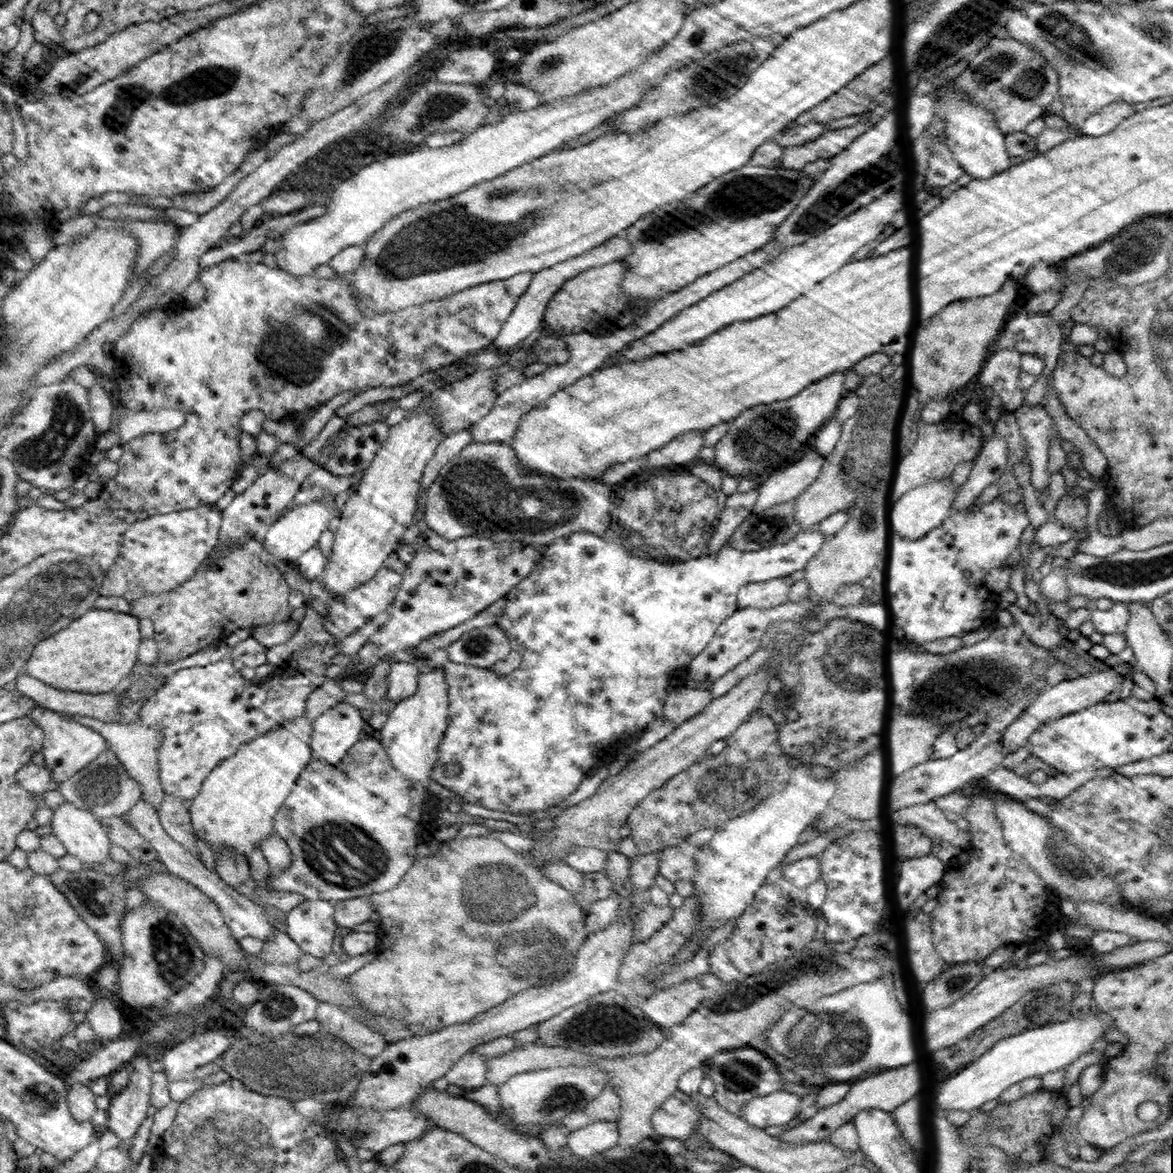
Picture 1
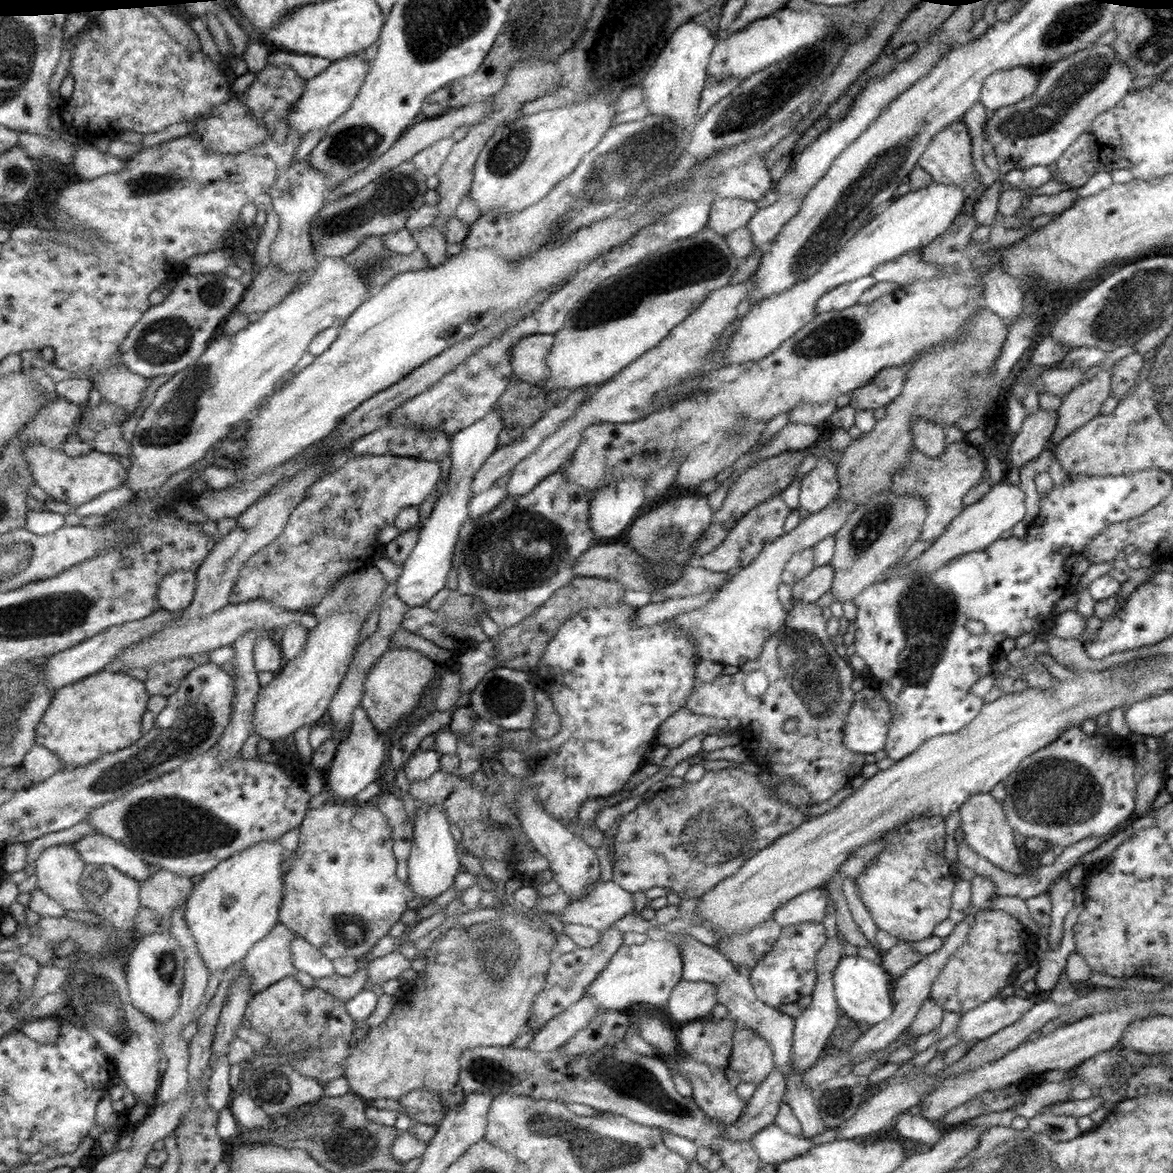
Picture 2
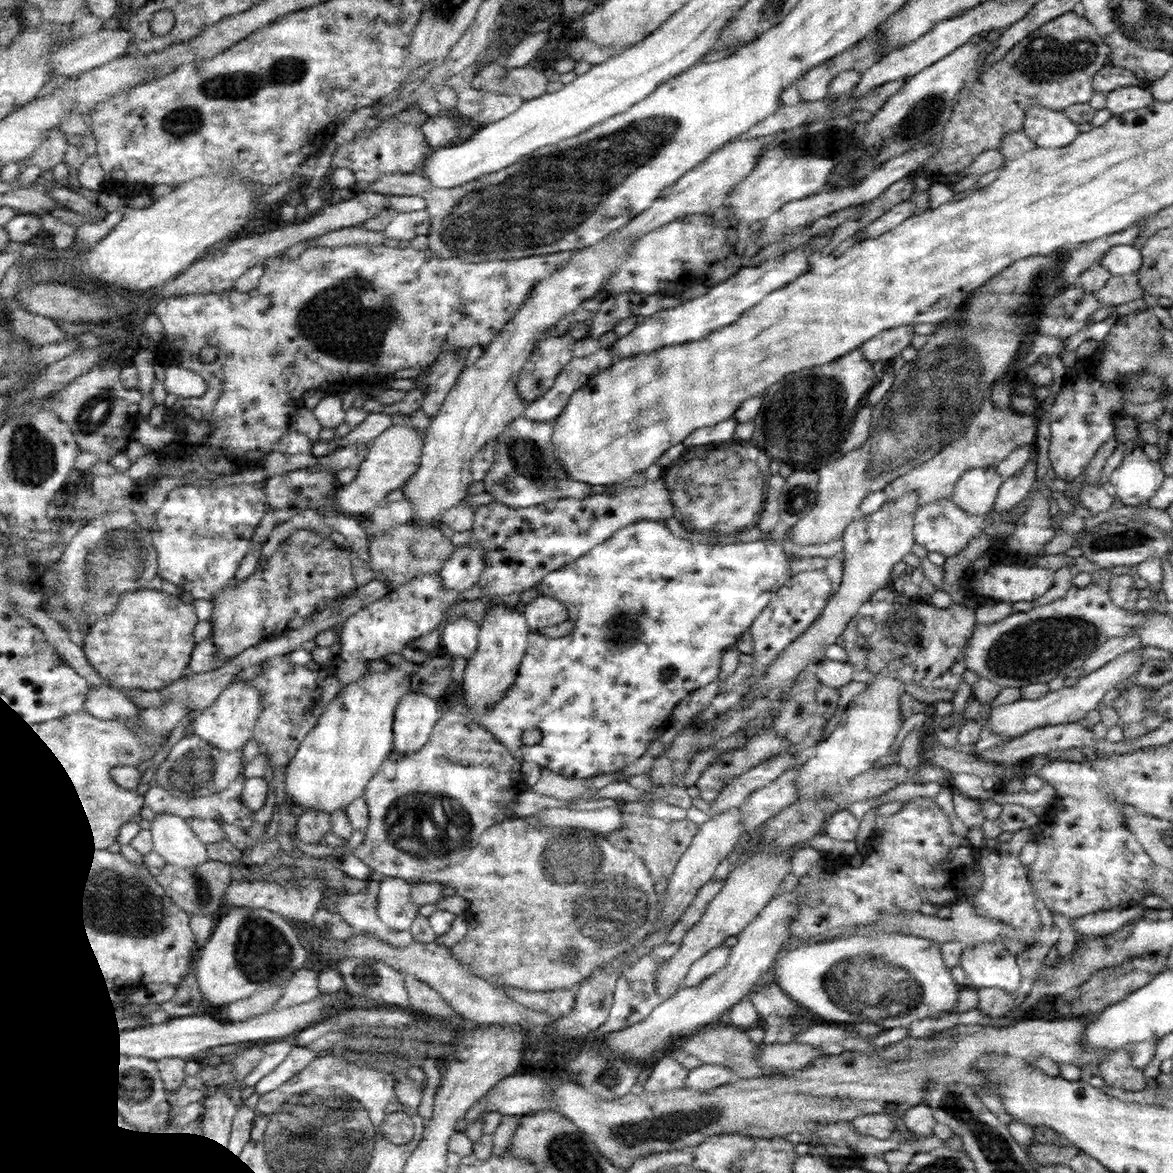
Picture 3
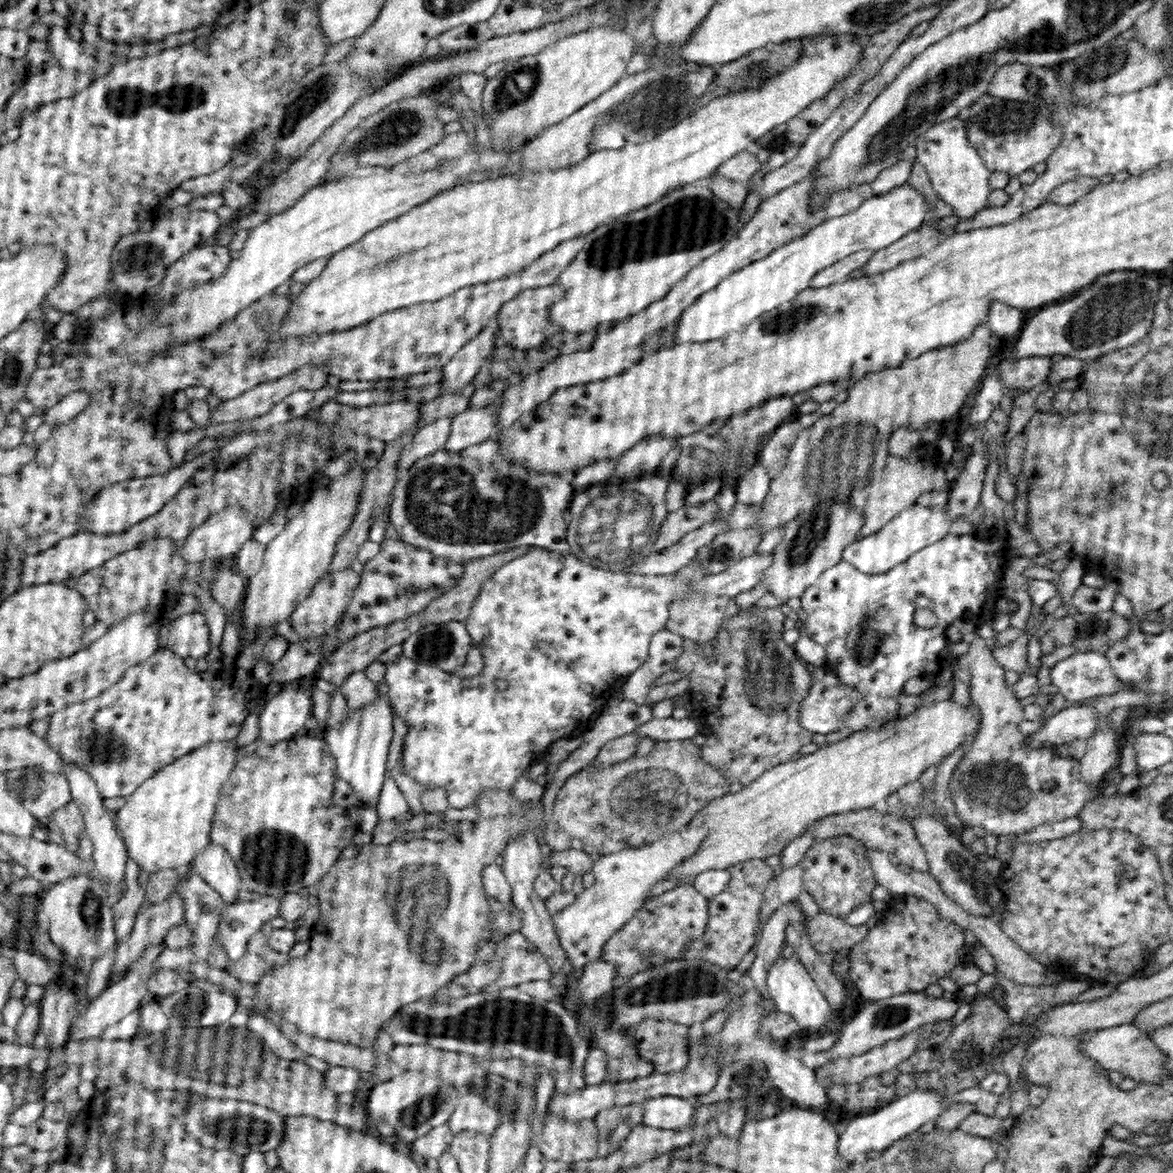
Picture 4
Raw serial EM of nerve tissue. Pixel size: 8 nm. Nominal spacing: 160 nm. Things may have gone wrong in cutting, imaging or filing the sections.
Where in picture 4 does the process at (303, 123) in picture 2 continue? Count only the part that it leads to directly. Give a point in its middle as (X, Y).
(353, 9)

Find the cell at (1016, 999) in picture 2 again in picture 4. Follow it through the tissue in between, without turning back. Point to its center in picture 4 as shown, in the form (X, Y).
(882, 1021)

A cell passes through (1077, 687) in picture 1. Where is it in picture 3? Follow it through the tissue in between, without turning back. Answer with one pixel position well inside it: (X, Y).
(1069, 705)

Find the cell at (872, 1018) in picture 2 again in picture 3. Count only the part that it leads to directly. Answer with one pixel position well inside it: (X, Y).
(990, 966)

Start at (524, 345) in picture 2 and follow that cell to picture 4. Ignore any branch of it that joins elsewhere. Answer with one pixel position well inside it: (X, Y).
(525, 322)

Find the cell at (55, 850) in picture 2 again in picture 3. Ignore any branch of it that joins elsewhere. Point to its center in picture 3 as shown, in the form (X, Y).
(174, 841)

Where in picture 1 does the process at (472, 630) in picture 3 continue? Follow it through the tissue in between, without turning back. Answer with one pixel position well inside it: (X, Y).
(404, 682)

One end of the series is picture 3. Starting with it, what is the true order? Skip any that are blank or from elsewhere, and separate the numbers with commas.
3, 1, 4, 2

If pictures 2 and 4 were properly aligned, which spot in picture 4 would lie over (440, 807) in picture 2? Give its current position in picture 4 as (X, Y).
(378, 750)

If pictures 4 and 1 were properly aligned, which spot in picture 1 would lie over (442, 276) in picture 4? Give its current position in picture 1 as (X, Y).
(476, 268)

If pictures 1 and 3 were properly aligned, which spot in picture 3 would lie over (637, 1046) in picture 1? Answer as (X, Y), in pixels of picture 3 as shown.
(693, 997)

